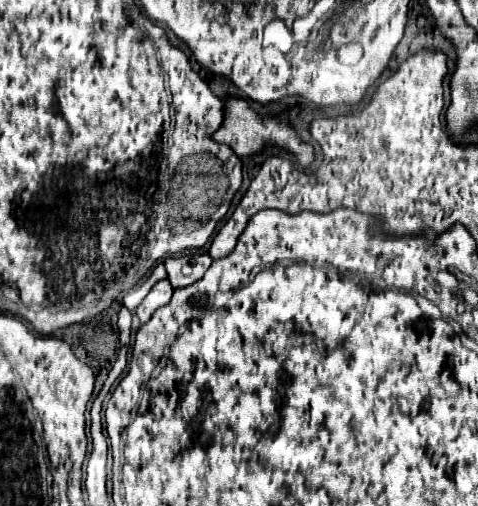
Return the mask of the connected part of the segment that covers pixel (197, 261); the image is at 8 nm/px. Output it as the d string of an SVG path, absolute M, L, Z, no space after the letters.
M205 251L191 253L185 257L167 257L165 259L167 277L175 289L187 287L187 285L191 285L203 277L203 273L209 269L211 261L213 259Z

